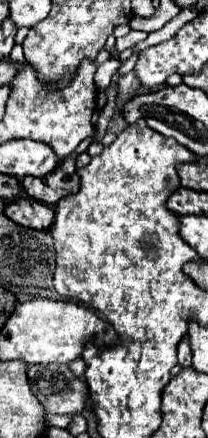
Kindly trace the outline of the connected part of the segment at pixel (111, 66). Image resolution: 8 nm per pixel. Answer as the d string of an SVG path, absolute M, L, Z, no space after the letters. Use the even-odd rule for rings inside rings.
M107 59L105 63L97 65L97 73L95 73L95 85L97 89L107 89L109 83L111 83L111 75L119 69L119 59Z

